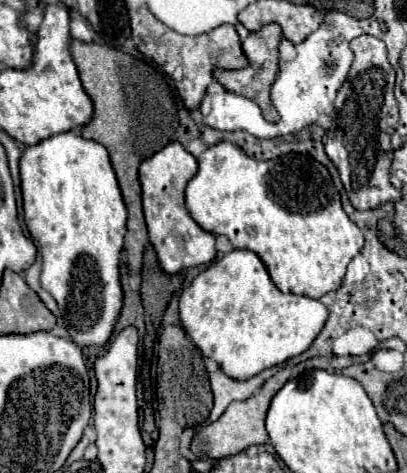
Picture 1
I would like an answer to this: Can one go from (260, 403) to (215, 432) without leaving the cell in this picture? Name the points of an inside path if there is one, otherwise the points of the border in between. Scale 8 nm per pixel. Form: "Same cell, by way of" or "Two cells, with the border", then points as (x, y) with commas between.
Same cell, by way of (242, 426)

